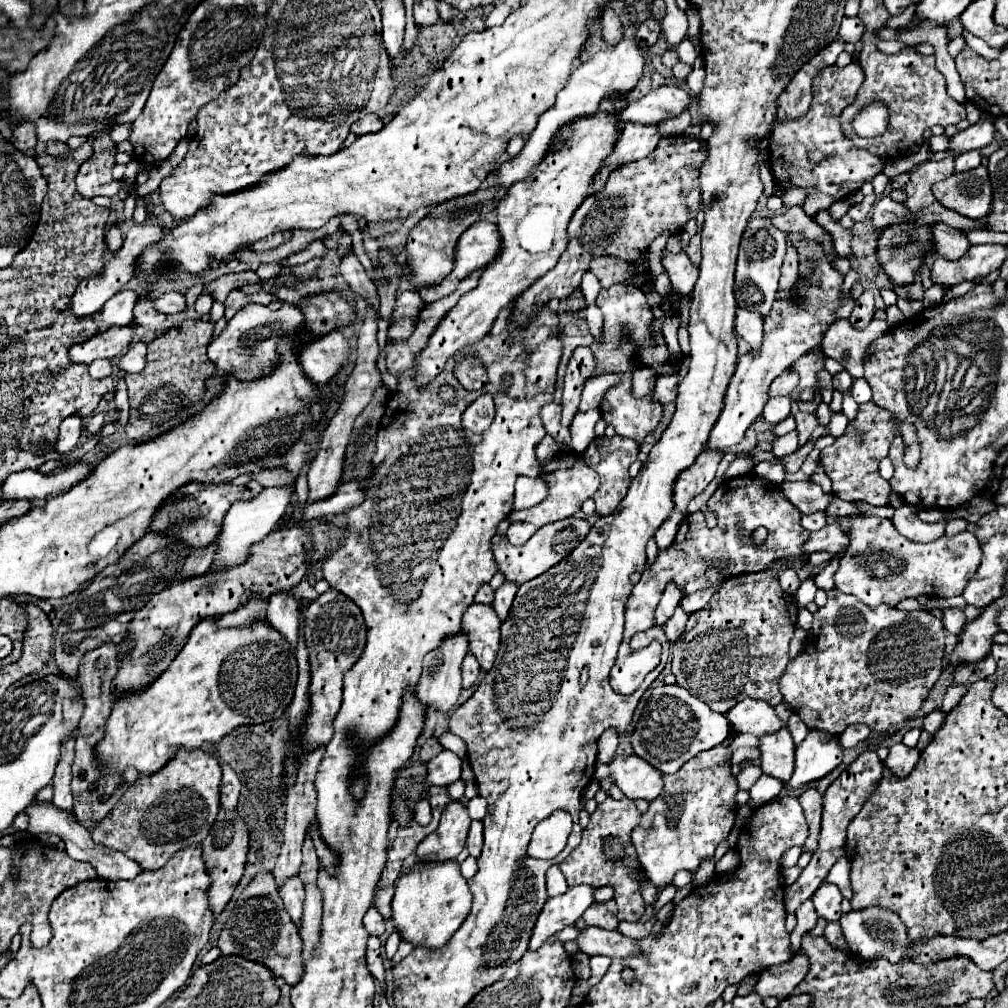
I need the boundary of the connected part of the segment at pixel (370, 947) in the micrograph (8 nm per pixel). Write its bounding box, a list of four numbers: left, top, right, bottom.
[366,936,384,980]

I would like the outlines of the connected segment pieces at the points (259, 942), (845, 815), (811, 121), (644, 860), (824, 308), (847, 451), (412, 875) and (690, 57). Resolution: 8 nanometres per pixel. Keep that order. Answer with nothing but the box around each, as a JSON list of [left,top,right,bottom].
[[218,872,302,984],[784,752,882,912],[770,62,884,216],[632,750,738,888],[706,234,854,452],[820,400,904,506],[392,860,472,948],[675,39,697,66]]

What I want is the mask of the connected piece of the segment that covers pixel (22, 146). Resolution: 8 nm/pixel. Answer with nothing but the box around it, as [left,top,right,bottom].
[12,122,36,154]

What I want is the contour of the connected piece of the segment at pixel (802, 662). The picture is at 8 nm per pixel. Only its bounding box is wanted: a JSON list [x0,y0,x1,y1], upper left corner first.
[780,588,944,734]

